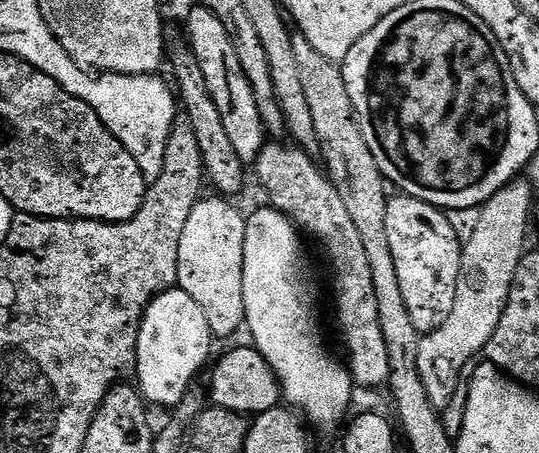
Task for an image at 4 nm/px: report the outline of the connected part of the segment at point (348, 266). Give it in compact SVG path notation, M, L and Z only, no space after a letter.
M282 143L265 144L264 150L254 162L256 177L260 180L265 195L268 196L267 204L290 218L301 234L308 236L309 233L324 248L324 253L332 264L332 273L336 276L332 281L332 289L336 292L336 325L340 328L340 337L344 340L345 347L348 348L346 364L353 382L364 389L376 389L379 385L387 386L390 375L390 355L386 351L386 339L382 337L378 298L374 295L374 279L370 276L370 262L366 259L366 250L362 248L362 238L358 236L358 231L350 220L350 214L342 204L342 195L338 195L334 183L318 164L317 158L295 143L278 144Z

